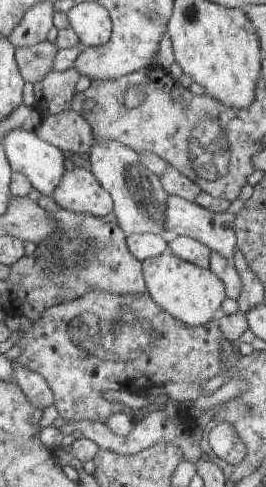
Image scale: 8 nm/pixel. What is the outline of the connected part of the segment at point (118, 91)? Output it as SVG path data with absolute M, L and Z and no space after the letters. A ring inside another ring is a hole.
M151 65L116 80L92 80L87 90L76 93L70 110L83 115L93 126L93 140L98 144L115 140L139 153L155 153L193 181L203 183L203 191L227 200L227 189L231 189L231 169L235 169L231 133L227 133L227 125L223 125L228 121L224 115L229 106L211 94L191 93L170 75L168 69ZM135 85L143 85L146 89L146 100L136 108L129 108L126 103L121 105L119 101L123 101L126 88ZM89 98L94 106L86 112L85 103Z

